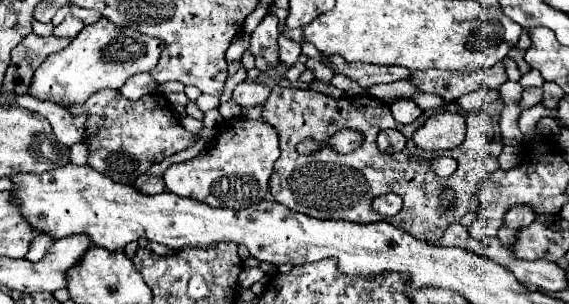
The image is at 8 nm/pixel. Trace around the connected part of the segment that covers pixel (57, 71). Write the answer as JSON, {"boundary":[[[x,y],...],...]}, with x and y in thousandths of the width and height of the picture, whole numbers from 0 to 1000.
{"boundary":[[[188,59],[149,86],[118,158],[79,191],[62,230],[51,309],[69,329],[86,329],[104,349],[128,349],[153,336],[170,296],[209,296],[230,250],[272,224],[286,145],[276,125],[255,118],[234,92],[209,92]]]}

